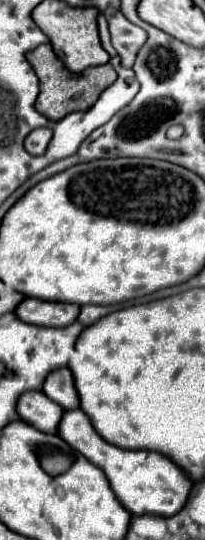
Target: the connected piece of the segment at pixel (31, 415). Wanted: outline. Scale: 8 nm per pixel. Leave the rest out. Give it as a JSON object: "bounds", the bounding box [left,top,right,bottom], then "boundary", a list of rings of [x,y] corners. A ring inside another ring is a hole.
{"bounds":[17,391,63,433],"boundary":[[[25,391],[17,401],[17,415],[45,433],[57,433],[63,409],[41,391]]]}

